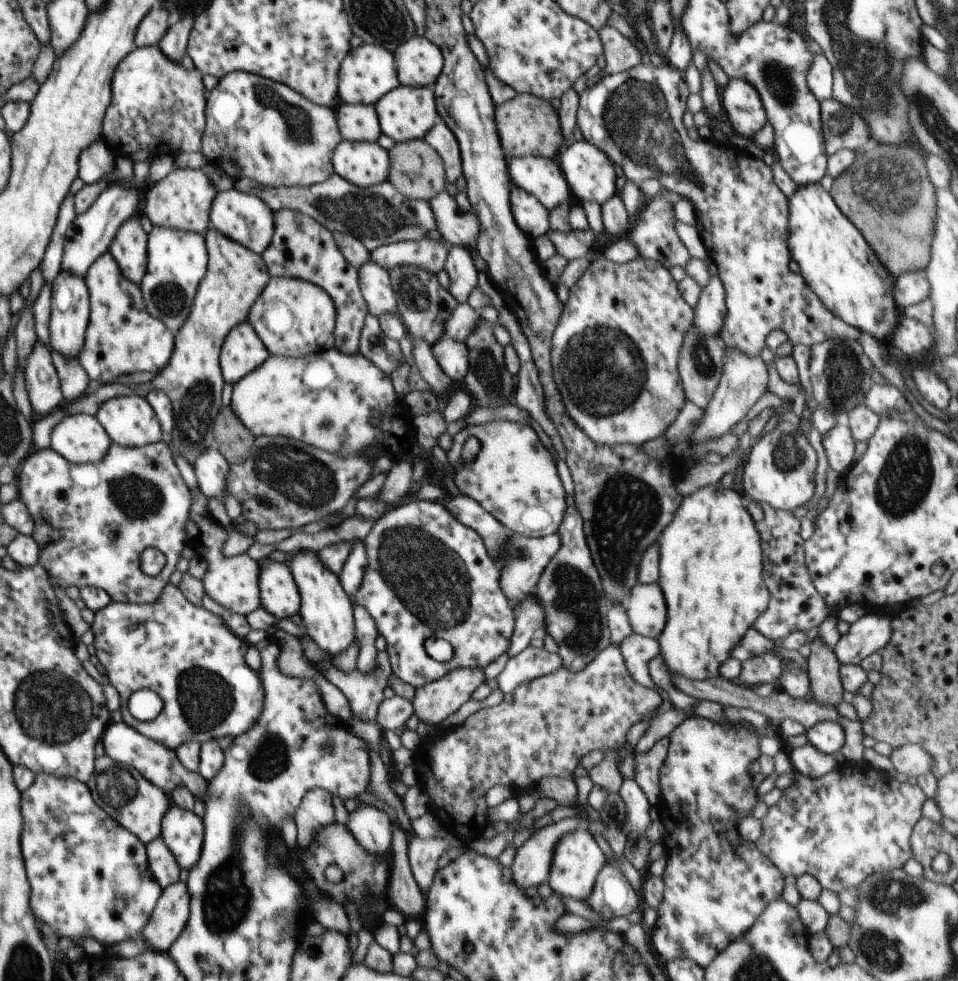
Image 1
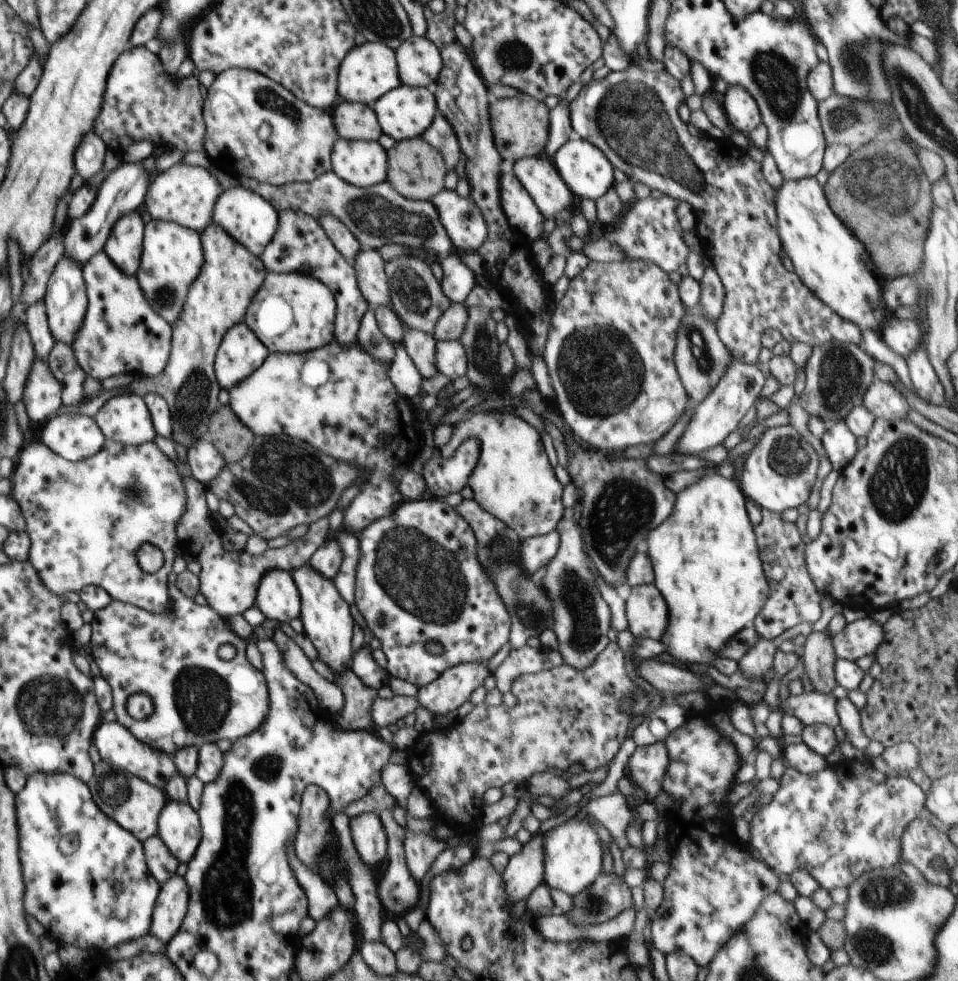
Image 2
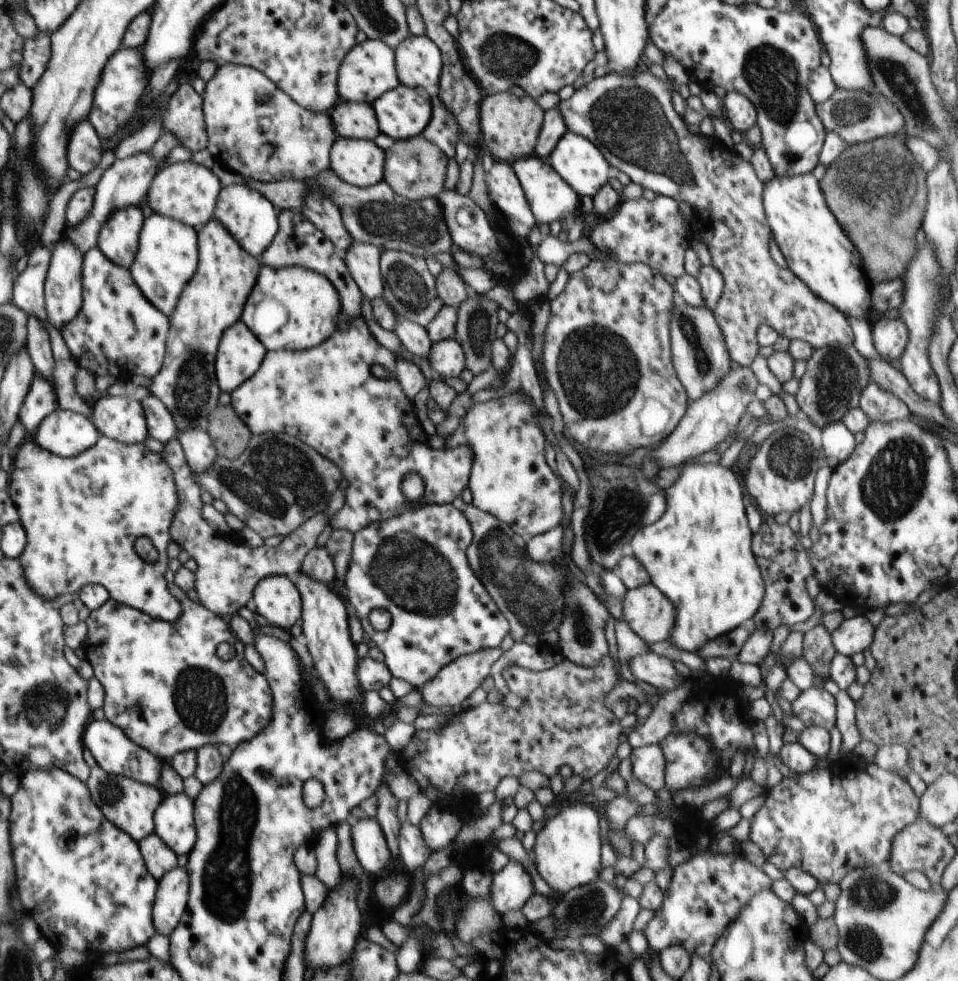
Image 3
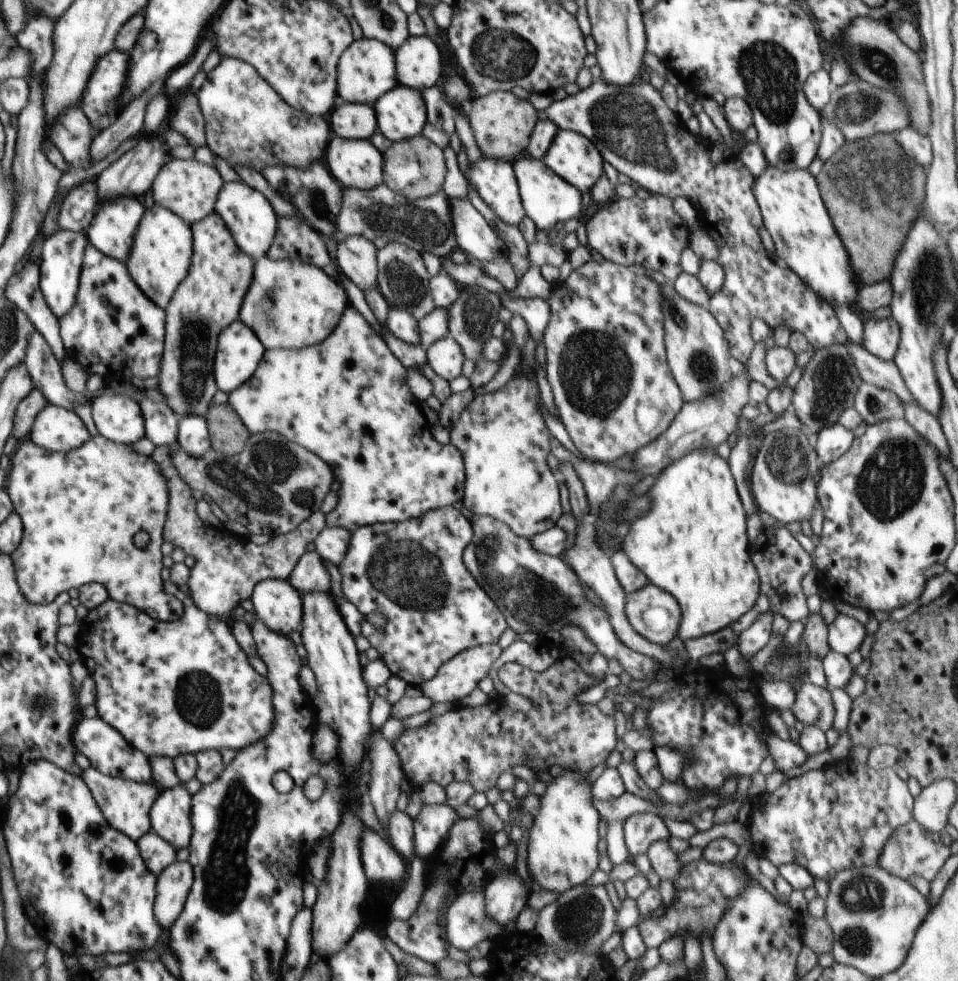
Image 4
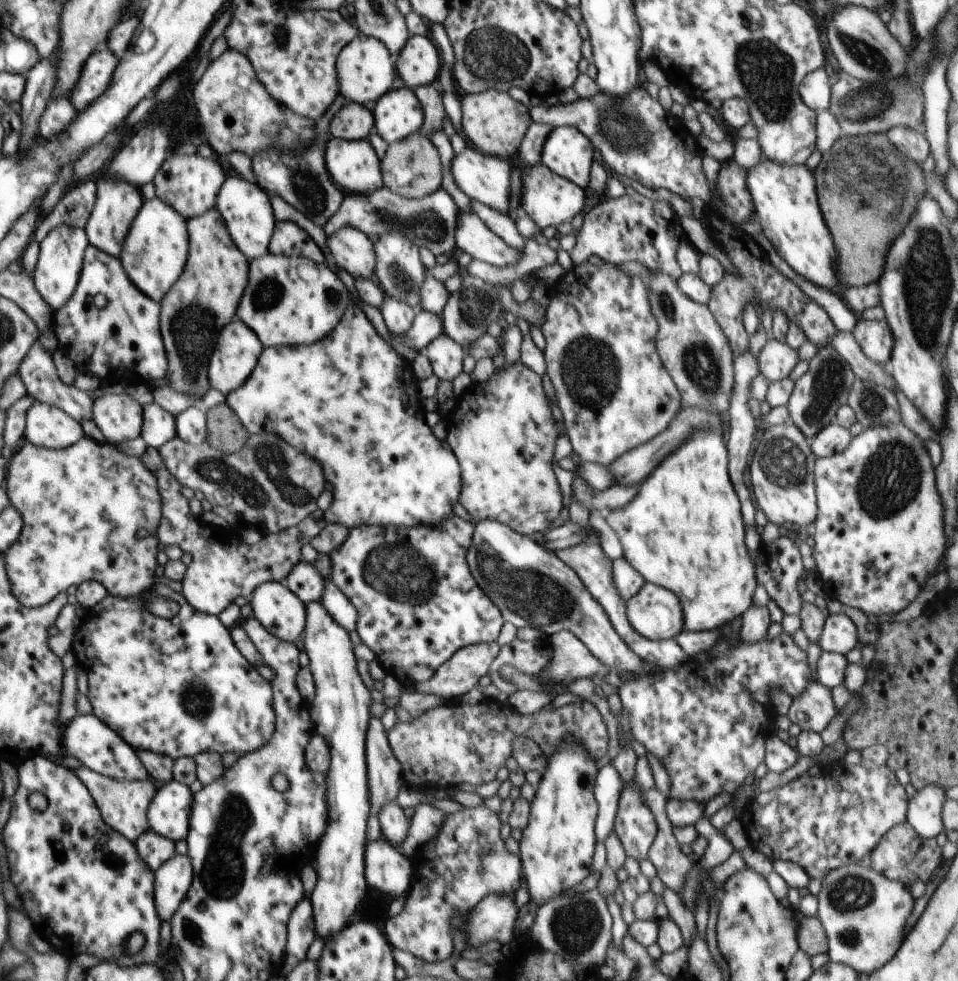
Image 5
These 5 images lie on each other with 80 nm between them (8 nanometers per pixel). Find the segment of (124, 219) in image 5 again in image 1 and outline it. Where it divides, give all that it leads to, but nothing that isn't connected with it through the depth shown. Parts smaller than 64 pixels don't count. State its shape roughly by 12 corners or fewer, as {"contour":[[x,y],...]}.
{"contour":[[139,215],[125,220],[109,251],[139,285],[147,271],[147,234]]}

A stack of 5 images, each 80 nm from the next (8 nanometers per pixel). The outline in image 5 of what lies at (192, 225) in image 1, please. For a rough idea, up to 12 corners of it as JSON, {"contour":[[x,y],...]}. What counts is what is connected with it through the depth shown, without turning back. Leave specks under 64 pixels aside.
{"contour":[[177,148],[155,196],[185,220],[215,208],[227,177],[217,160]]}

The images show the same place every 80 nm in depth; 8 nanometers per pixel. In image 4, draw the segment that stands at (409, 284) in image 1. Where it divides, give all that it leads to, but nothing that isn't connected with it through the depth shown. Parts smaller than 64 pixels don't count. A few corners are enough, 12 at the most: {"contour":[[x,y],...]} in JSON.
{"contour":[[389,241],[377,288],[420,320],[435,310],[420,252]]}

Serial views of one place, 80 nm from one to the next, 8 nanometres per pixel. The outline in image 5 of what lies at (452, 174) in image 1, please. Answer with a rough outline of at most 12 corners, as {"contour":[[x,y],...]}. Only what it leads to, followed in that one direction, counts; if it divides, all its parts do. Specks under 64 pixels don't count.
{"contour":[[428,84],[415,91],[424,114],[419,133],[428,137],[443,130],[440,90]]}

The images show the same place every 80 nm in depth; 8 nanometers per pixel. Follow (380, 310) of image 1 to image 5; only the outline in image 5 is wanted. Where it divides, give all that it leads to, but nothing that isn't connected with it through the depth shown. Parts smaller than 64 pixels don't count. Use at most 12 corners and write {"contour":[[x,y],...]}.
{"contour":[[344,226],[326,242],[354,279],[375,277],[374,246]]}

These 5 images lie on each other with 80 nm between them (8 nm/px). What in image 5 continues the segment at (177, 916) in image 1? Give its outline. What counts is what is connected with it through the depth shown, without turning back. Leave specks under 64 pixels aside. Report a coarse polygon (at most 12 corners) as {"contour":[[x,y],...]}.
{"contour":[[187,854],[154,871],[156,912],[170,921],[192,885]]}

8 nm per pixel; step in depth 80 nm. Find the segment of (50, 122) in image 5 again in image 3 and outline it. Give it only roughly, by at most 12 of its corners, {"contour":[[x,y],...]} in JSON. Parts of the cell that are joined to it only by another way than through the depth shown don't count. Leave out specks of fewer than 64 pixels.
{"contour":[[90,122],[72,130],[70,166],[88,174],[98,166],[102,144]]}

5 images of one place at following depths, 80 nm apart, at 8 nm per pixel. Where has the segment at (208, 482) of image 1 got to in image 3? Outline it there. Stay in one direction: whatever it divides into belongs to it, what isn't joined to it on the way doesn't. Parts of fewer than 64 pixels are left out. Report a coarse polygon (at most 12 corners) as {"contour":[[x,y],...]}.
{"contour":[[186,429],[177,438],[193,473],[217,459],[208,431]]}

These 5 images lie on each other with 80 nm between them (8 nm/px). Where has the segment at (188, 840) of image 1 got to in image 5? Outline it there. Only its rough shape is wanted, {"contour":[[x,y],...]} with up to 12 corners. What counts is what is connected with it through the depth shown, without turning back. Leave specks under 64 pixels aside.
{"contour":[[171,779],[148,806],[149,829],[188,835],[193,793]]}

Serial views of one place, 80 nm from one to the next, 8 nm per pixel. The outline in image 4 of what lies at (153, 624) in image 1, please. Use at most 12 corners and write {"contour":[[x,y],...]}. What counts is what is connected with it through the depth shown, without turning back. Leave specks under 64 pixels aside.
{"contour":[[172,582],[108,598],[75,648],[98,718],[146,756],[244,750],[273,691]]}

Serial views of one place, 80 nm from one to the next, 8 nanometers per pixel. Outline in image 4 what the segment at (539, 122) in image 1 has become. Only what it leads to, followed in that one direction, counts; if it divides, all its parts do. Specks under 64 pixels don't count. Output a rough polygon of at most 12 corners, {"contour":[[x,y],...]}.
{"contour":[[511,91],[472,96],[483,157],[525,155],[538,111]]}

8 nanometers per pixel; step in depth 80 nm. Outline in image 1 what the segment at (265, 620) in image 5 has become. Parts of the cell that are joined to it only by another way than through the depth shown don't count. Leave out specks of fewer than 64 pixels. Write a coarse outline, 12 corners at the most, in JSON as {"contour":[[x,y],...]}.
{"contour":[[259,560],[261,606],[278,620],[301,609],[288,563]]}

